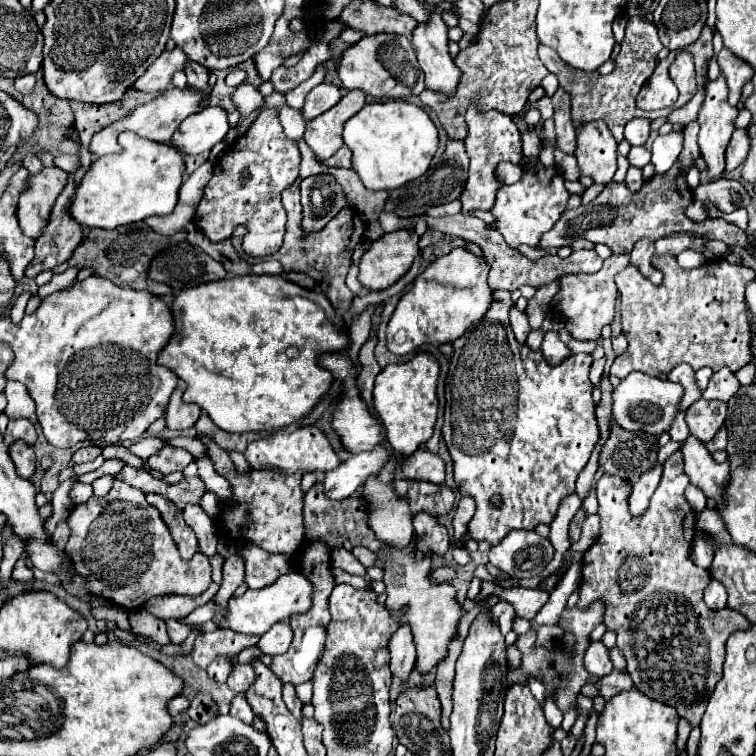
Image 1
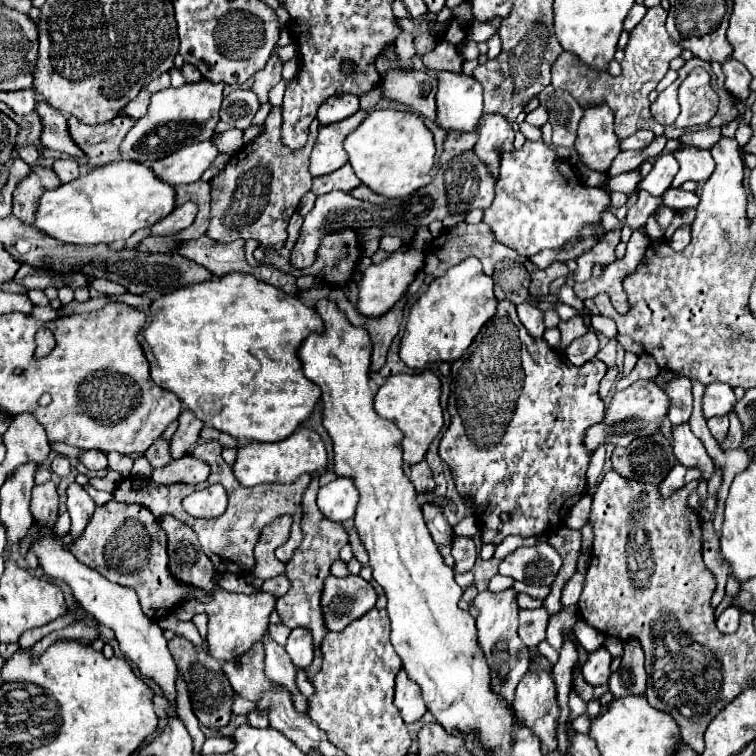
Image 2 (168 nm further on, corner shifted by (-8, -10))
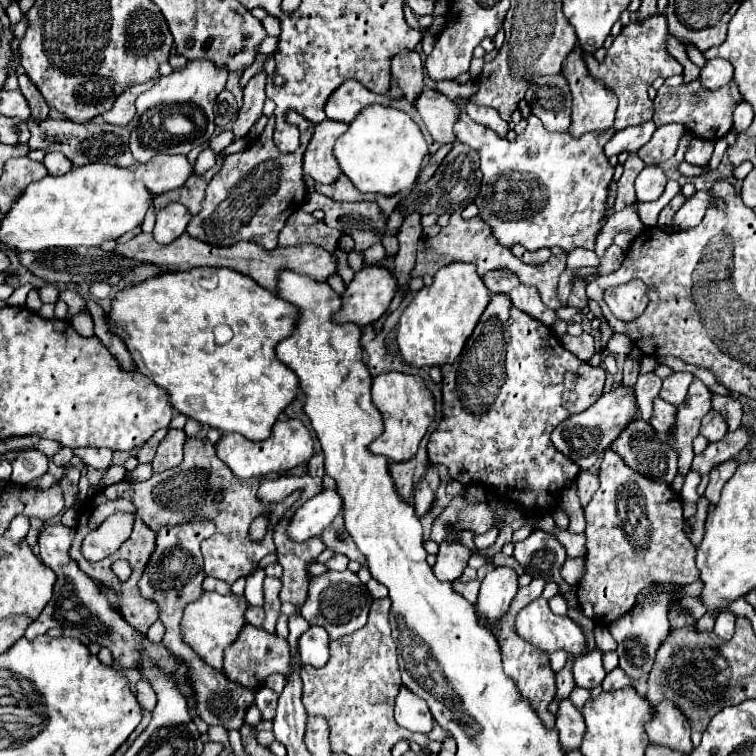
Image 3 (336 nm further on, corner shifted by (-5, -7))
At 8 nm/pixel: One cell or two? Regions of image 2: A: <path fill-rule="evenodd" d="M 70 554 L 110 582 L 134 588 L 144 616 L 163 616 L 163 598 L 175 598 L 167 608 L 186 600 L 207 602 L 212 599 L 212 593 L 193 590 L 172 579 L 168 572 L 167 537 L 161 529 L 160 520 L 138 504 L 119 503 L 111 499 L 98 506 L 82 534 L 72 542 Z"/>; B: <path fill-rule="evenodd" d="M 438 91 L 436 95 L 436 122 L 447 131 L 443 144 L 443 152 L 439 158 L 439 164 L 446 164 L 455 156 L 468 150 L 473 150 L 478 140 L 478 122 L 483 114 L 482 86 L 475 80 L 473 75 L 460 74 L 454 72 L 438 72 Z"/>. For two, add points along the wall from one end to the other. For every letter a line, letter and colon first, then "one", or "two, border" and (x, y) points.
A: one
B: two, border (477, 130), (472, 132), (447, 131)

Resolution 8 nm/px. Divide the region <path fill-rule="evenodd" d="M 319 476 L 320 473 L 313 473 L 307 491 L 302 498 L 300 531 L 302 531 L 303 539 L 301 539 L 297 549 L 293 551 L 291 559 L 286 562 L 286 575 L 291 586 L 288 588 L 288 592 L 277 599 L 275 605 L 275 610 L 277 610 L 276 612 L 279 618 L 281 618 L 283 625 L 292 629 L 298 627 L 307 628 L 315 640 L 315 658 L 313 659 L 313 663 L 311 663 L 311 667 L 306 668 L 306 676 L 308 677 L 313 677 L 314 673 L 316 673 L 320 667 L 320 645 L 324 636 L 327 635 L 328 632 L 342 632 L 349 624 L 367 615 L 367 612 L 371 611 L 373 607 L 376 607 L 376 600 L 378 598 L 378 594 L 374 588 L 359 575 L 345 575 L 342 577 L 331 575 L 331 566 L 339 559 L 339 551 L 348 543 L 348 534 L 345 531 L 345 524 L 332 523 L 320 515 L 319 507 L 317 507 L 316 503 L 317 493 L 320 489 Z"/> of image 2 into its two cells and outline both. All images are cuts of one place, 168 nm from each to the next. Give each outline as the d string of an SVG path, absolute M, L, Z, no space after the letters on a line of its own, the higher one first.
M313 473L307 491L302 498L300 531L302 531L303 539L301 539L298 547L293 551L291 559L286 562L286 575L291 586L288 592L277 599L275 610L281 623L289 628L298 627L310 630L315 640L316 653L311 667L306 668L306 676L313 677L318 671L321 663L320 645L328 630L324 627L322 609L320 607L320 596L323 591L324 581L331 575L331 566L339 559L339 551L348 542L348 534L345 531L345 524L336 524L324 519L320 515L319 507L317 507L316 498L319 485L320 473Z
M359 575L328 576L324 581L320 596L324 627L328 632L342 632L349 624L356 622L362 616L367 615L367 612L371 611L373 607L376 607L377 598L378 594L374 588Z

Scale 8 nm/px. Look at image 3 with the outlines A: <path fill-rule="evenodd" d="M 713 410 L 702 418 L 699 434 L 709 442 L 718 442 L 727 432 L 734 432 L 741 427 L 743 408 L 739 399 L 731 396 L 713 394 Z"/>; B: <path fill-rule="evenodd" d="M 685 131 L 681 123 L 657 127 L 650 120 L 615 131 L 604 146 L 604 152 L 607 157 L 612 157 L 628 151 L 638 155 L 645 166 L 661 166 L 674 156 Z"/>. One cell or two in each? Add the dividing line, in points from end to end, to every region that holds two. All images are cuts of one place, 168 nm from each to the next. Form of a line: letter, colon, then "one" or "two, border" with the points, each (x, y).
A: two, border (713, 410), (725, 421), (728, 431)
B: two, border (657, 127), (649, 139), (633, 152)

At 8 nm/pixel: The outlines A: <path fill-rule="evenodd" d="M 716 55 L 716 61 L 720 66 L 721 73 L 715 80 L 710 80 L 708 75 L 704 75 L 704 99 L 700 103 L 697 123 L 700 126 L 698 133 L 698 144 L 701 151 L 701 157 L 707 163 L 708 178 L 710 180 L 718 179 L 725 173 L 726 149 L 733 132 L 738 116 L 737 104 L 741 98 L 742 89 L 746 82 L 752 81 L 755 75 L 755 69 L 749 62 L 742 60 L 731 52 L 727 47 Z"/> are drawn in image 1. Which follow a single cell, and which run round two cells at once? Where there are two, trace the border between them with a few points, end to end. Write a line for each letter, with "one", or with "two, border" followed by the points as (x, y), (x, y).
A: two, border (721, 72), (726, 80), (727, 100), (735, 107)

